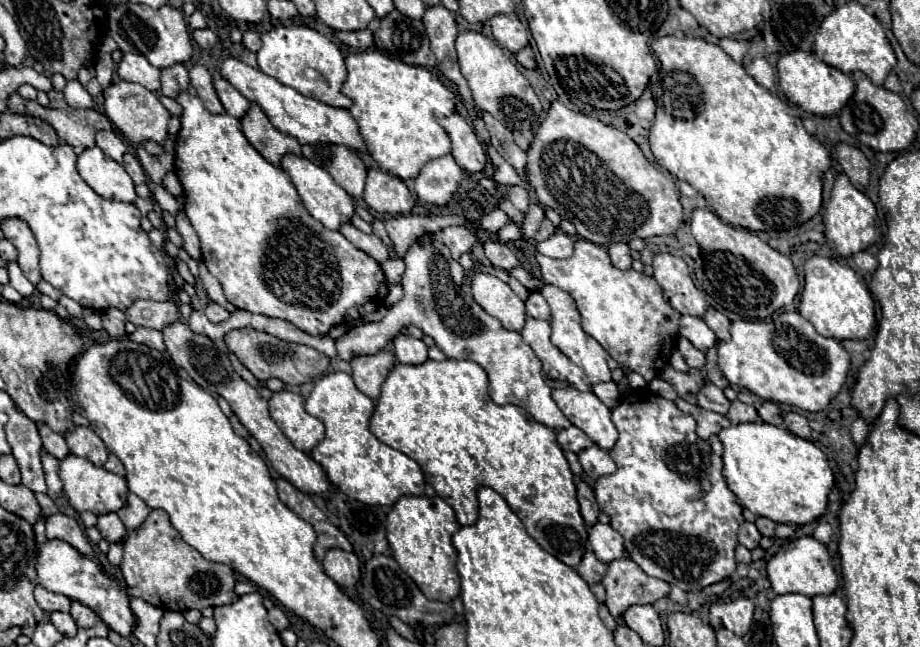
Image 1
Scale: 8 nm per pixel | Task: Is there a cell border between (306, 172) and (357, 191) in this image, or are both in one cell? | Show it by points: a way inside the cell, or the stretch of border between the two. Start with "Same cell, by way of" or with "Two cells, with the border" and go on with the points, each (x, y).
Two cells, with the border (302, 155), (315, 164), (315, 166), (320, 166), (323, 170), (327, 170), (333, 177), (333, 180), (354, 199)

